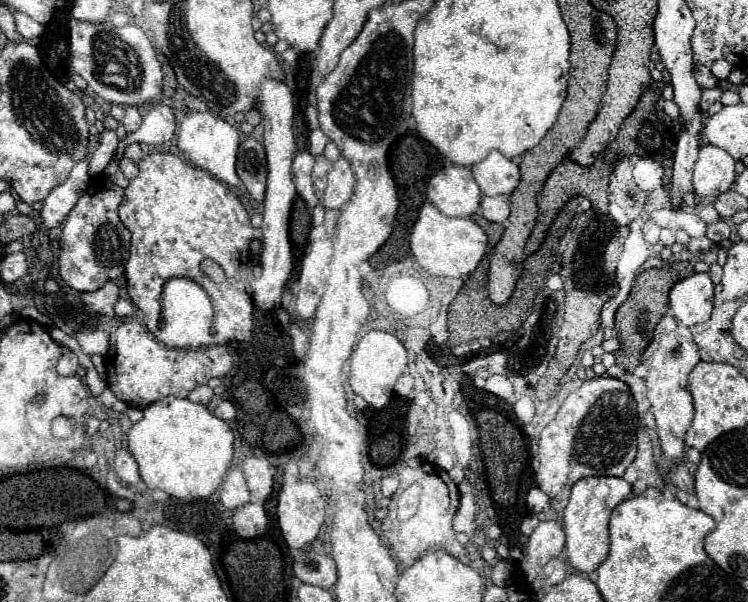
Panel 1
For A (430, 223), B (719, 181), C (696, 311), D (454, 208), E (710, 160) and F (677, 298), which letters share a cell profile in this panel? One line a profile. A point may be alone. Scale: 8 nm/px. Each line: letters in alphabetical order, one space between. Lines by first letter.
A
B E
C F
D

